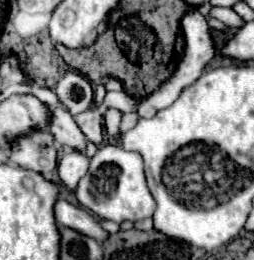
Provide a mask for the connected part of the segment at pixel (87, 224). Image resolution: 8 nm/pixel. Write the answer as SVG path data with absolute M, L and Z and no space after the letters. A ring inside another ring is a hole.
M59 199L55 203L55 219L63 227L69 227L73 231L81 231L83 235L89 235L91 239L97 239L99 243L105 243L105 239L109 237L109 231L105 231L101 227L101 223L97 223L95 215L81 209L79 205L67 203L65 199Z

